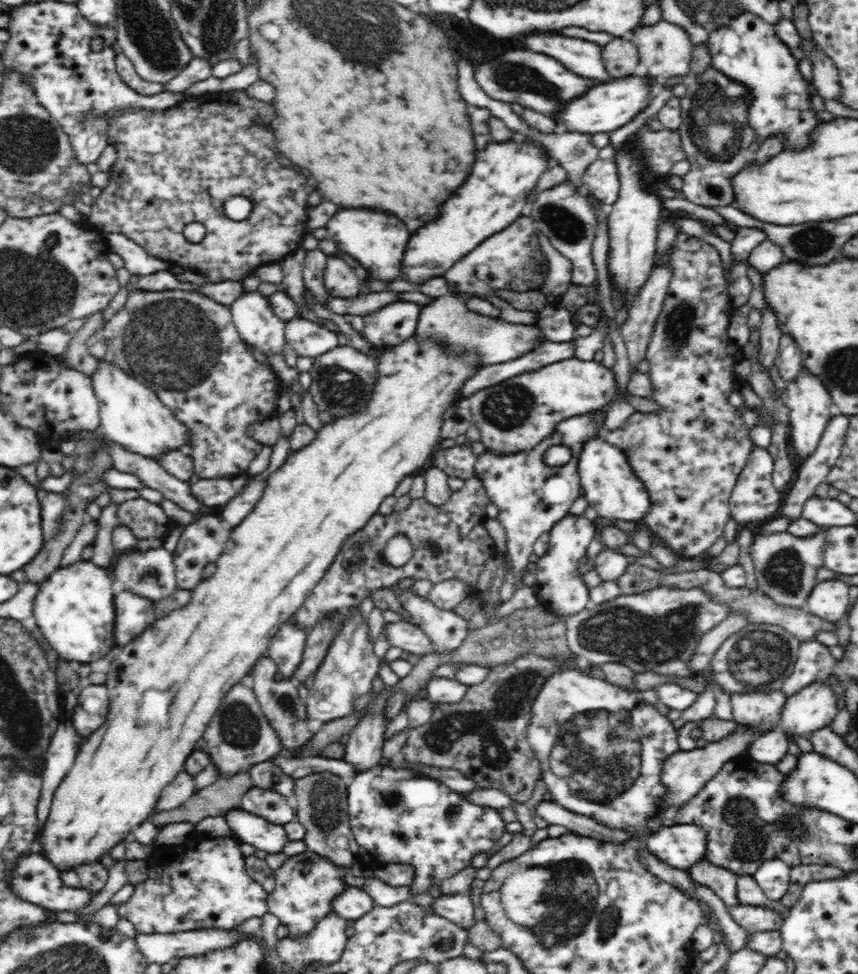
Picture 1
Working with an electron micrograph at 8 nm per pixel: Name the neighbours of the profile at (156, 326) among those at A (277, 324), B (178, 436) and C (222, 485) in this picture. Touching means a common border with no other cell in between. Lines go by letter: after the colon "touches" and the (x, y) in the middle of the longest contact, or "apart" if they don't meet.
A: touches (235, 326)
B: touches (156, 394)
C: touches (220, 477)

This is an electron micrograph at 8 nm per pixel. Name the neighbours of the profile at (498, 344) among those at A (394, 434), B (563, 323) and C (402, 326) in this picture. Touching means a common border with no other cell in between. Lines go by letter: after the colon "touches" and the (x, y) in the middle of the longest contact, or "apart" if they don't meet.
A: touches (464, 351)
B: touches (539, 329)
C: touches (418, 321)

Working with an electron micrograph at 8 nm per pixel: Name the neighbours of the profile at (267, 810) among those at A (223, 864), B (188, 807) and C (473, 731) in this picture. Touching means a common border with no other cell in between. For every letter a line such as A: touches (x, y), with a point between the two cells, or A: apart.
A: apart
B: touches (243, 793)
C: apart

